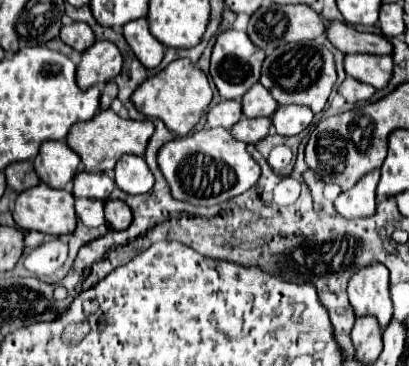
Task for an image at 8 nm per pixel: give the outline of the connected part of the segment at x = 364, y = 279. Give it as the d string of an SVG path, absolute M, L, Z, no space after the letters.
M368 265L354 273L348 283L348 297L356 317L376 317L382 329L390 323L392 301L384 265Z

